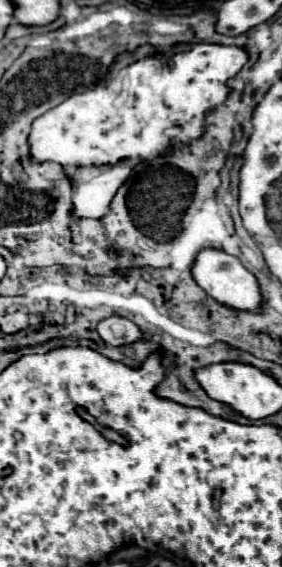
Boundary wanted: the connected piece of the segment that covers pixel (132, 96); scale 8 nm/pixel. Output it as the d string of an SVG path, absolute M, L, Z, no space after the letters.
M206 42L194 44L190 50L176 52L172 56L152 54L136 60L126 66L126 72L108 74L92 89L76 93L56 108L38 116L28 136L28 154L38 164L54 162L66 170L76 168L78 178L74 180L72 192L72 216L84 220L100 220L110 212L112 198L140 162L152 160L152 156L160 156L160 152L168 150L170 144L180 150L204 134L206 114L228 100L232 88L226 82L228 78L234 78L246 62L248 52L244 48Z

